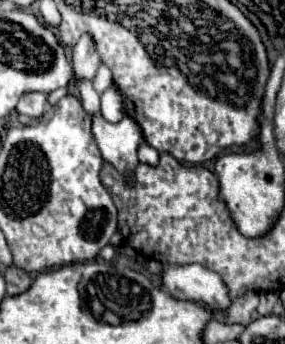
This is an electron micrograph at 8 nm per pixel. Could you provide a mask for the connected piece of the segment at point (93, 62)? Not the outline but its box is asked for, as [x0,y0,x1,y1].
[72,33,100,79]

